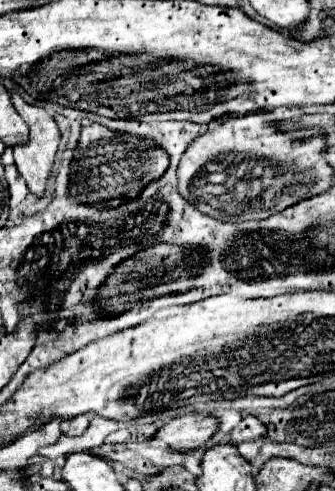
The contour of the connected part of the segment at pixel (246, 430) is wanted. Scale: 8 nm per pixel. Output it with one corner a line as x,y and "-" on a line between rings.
245,416
237,428
231,432
231,442
241,444
241,442
251,442
251,440
261,440
267,434
267,428
263,422
259,422
255,416

